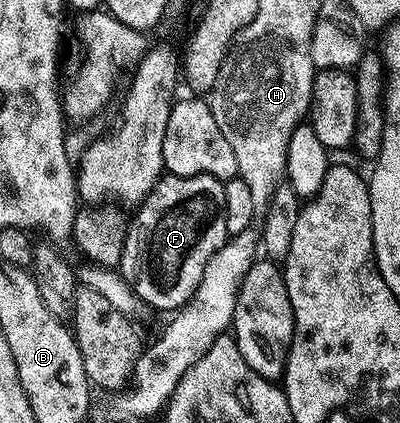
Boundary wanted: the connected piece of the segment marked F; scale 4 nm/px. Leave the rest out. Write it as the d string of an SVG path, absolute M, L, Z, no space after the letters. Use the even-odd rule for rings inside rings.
M163 175L124 229L120 272L143 306L177 311L190 300L204 267L228 240L224 184L212 175Z

